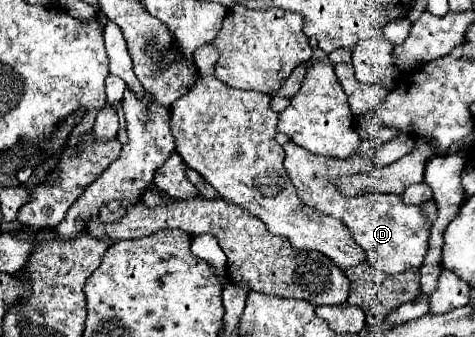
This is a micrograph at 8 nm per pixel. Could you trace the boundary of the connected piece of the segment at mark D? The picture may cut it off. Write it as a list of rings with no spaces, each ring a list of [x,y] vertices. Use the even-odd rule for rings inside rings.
[[[293,141],[283,145],[285,149],[285,169],[297,187],[299,199],[327,215],[333,215],[335,219],[341,219],[349,231],[355,243],[367,253],[367,263],[377,267],[379,271],[387,275],[399,275],[407,269],[417,269],[423,265],[423,259],[427,255],[427,239],[429,239],[429,223],[423,217],[419,207],[407,207],[403,205],[399,195],[389,193],[367,193],[357,197],[343,197],[337,193],[329,181],[341,175],[355,175],[355,173],[367,173],[373,169],[371,157],[349,157],[345,161],[331,159],[323,155],[311,155],[307,149],[295,145]]]

